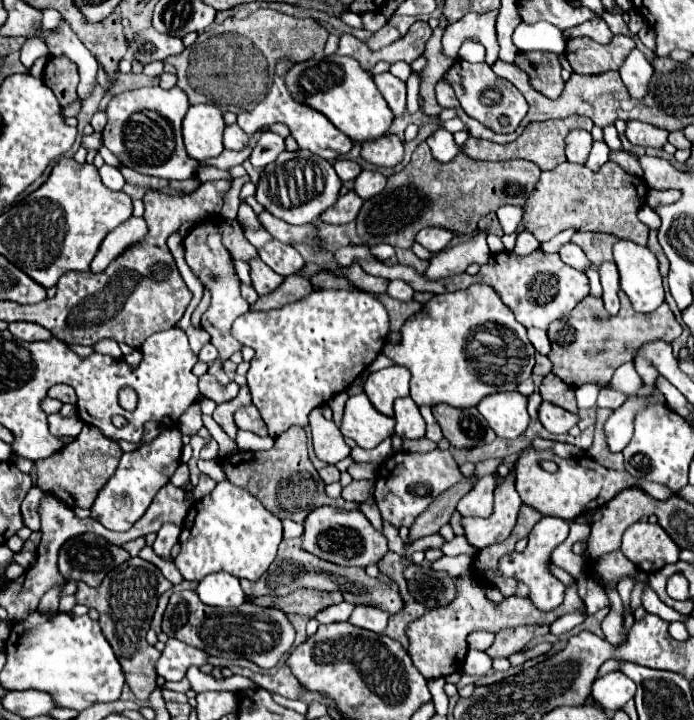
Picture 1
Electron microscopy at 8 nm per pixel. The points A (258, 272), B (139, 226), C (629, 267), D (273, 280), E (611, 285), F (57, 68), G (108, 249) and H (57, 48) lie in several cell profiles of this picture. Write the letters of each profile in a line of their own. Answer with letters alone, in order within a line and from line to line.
A D
B G
C
E
F
H

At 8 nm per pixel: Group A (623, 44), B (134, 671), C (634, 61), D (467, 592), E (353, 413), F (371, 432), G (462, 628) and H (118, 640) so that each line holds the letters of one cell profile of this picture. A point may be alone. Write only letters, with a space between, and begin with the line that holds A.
A
B H
C
D G
E F

